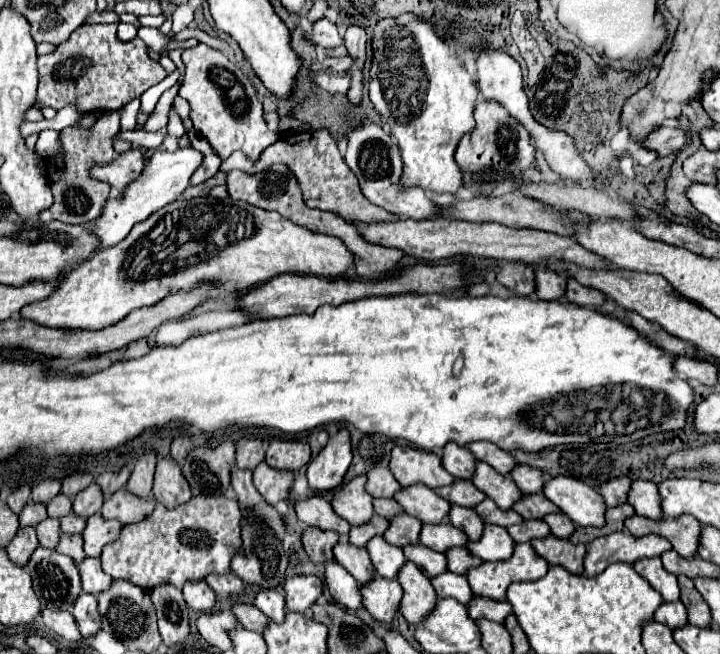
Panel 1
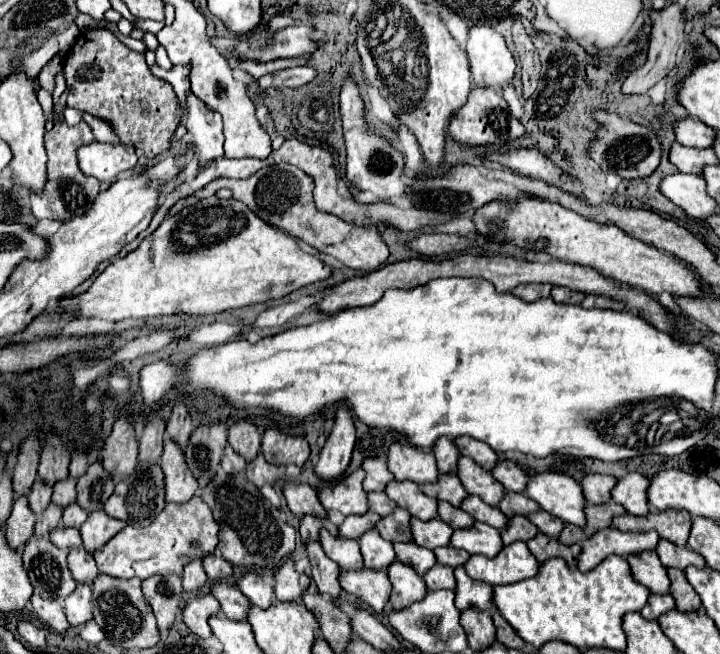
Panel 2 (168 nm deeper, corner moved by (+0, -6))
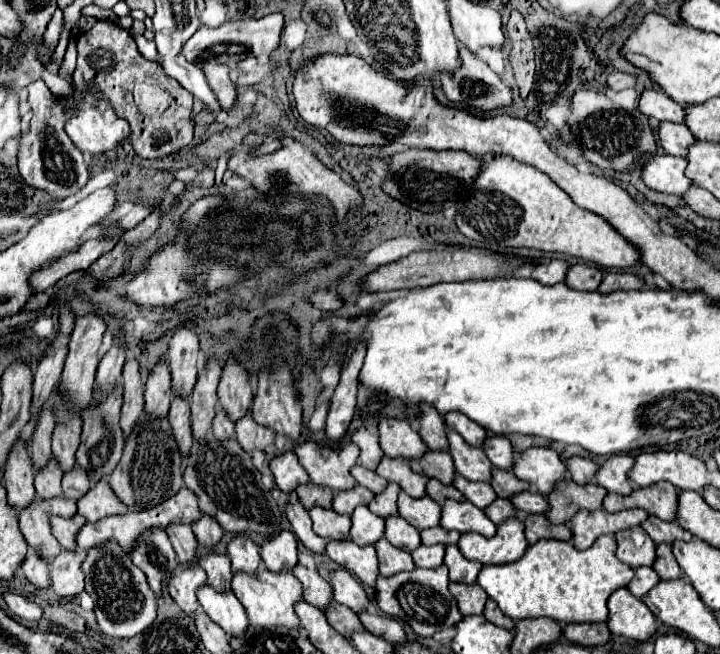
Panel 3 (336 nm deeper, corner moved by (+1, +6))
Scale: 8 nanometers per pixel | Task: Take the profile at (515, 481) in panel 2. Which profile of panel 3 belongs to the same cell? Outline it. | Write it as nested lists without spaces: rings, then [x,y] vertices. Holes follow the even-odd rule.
[[[487,436],[483,442],[483,452],[491,460],[493,466],[509,470],[513,466],[513,448],[511,442],[503,436]]]

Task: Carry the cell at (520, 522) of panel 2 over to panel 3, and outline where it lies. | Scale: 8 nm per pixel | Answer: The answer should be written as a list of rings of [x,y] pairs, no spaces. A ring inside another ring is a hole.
[[[497,498],[495,502],[491,502],[485,510],[483,510],[495,524],[501,524],[503,520],[507,520],[509,516],[515,516],[515,508],[509,504],[509,500],[505,498]]]

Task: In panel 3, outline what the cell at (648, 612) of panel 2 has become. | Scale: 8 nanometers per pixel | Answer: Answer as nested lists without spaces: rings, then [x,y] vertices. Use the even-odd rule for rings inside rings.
[[[635,568],[635,576],[631,578],[631,582],[627,584],[627,588],[631,590],[631,594],[635,594],[637,598],[641,598],[643,594],[647,594],[655,584],[659,582],[659,576],[653,568]]]

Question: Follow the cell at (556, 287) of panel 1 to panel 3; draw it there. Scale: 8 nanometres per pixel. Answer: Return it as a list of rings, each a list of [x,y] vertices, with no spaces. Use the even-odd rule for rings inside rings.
[[[575,264],[569,268],[565,284],[575,290],[597,290],[603,280],[603,270],[589,264]]]

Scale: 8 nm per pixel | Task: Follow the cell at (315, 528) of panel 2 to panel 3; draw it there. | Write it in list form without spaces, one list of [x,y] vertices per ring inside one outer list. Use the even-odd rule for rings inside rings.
[[[309,482],[309,484],[301,484],[295,492],[305,508],[313,508],[313,506],[331,508],[331,498],[333,498],[331,488],[323,488],[323,486]]]

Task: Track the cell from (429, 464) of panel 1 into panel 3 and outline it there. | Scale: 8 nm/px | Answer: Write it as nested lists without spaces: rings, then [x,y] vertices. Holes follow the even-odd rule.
[[[381,418],[379,420],[379,438],[381,438],[381,450],[385,456],[391,458],[421,458],[427,450],[421,436],[411,428],[407,420],[399,418]]]

